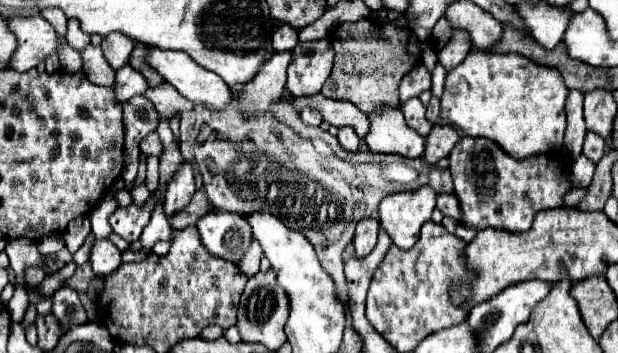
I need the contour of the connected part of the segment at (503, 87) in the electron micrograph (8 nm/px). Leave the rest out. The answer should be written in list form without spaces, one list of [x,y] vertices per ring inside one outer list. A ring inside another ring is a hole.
[[[471,50],[457,68],[447,72],[439,116],[465,136],[489,138],[509,156],[521,160],[531,154],[551,152],[563,144],[567,94],[569,90],[565,90],[557,70],[537,66],[519,54]]]

